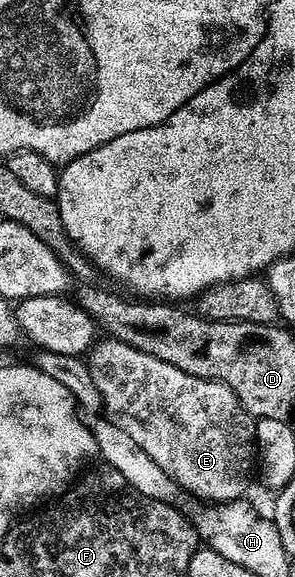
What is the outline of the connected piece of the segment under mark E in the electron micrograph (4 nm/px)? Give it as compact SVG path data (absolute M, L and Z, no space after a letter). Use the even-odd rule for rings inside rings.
M109 336L103 340L93 345L86 361L104 401L105 418L126 432L163 472L171 474L179 486L196 498L212 504L243 499L248 494L257 461L256 423L244 410L238 396L222 382L192 376L174 364L155 359Z

